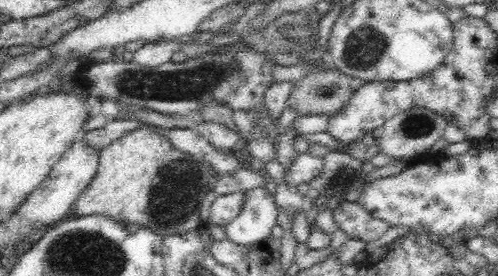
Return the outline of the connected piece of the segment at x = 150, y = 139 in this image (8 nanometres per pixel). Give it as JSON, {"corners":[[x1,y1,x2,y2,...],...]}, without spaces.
{"corners":[[137,126,100,150,95,176,77,197,75,214,103,214,115,219,116,222,134,222,151,228,162,237,183,234,205,224,201,220,199,209,202,208,203,198,211,190,210,185,215,178,210,163,182,150,179,151,160,133,160,130,156,130,156,127]]}

